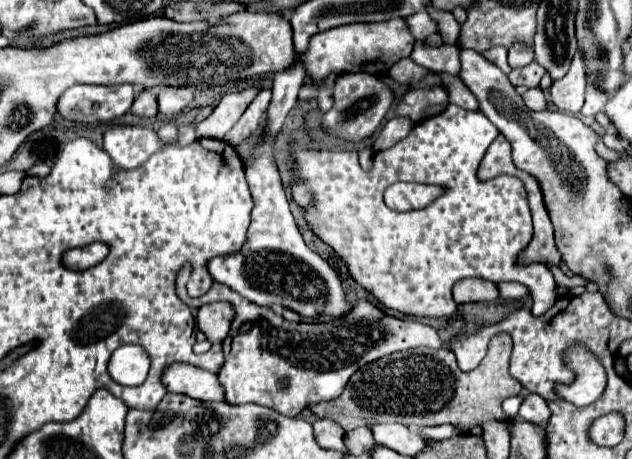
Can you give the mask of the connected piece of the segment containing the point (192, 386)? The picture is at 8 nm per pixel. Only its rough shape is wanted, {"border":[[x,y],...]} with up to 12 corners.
{"border":[[187,363],[163,371],[169,393],[225,401],[217,375]]}

